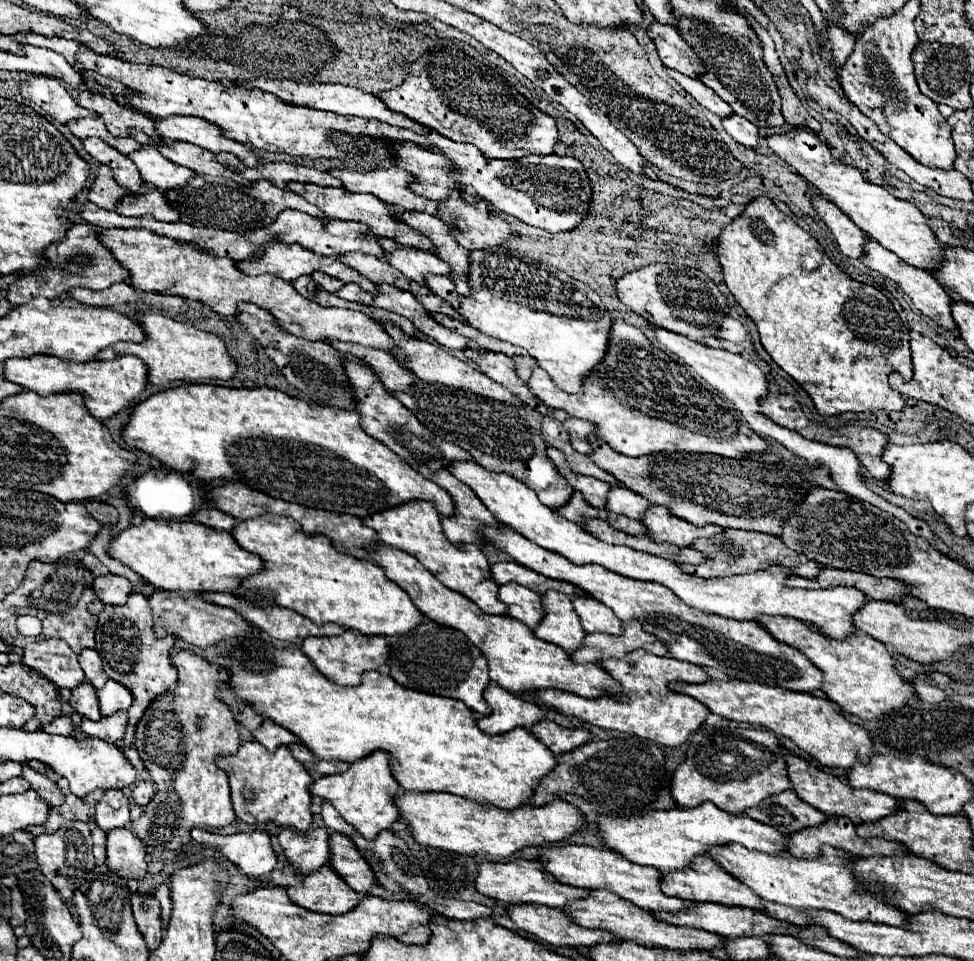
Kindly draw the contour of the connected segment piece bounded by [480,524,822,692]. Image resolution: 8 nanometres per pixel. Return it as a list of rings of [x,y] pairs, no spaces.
[[[504,524],[498,528],[480,528],[480,534],[486,544],[504,552],[524,568],[534,570],[546,578],[578,586],[598,602],[606,604],[622,622],[630,622],[632,618],[638,620],[648,634],[654,634],[660,642],[664,642],[670,656],[676,660],[692,662],[696,666],[712,666],[736,680],[780,686],[794,692],[820,690],[822,672],[808,658],[804,658],[800,650],[774,640],[756,622],[732,622],[730,618],[720,618],[718,614],[704,614],[702,610],[680,602],[676,594],[672,594],[666,586],[660,586],[656,582],[630,580],[620,574],[612,574],[610,570],[604,570],[604,566],[596,564],[576,566],[562,554],[554,554],[536,546],[534,542],[526,540],[522,534],[516,534],[516,530]]]

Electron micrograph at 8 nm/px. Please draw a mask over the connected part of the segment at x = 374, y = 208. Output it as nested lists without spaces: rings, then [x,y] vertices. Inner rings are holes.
[[[290,182],[288,184],[288,190],[292,190],[294,194],[300,194],[302,198],[306,198],[310,204],[318,206],[328,218],[338,218],[338,220],[354,220],[354,222],[362,222],[366,224],[372,234],[376,236],[384,236],[384,238],[392,238],[404,246],[414,246],[414,248],[420,248],[420,250],[434,250],[434,244],[418,234],[416,230],[412,230],[410,226],[398,222],[394,216],[392,216],[392,206],[384,204],[384,202],[378,202],[372,194],[348,194],[344,188],[320,188],[320,186],[312,186],[312,184],[304,184],[304,182]]]

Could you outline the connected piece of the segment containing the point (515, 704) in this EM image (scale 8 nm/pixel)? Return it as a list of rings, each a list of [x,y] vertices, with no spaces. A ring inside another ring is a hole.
[[[490,684],[486,690],[484,690],[484,700],[490,704],[492,708],[492,714],[488,716],[478,716],[474,714],[476,718],[476,724],[482,732],[488,732],[488,734],[504,734],[508,730],[514,730],[514,728],[530,728],[532,724],[540,722],[544,718],[544,710],[538,706],[538,704],[532,704],[512,692],[506,692],[504,688],[500,688],[498,684]]]

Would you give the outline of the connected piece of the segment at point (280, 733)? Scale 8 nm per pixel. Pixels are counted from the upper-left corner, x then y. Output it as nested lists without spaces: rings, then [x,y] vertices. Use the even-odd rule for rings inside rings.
[[[264,720],[264,724],[260,724],[260,728],[256,728],[254,732],[252,732],[252,736],[254,736],[254,740],[256,742],[260,742],[268,752],[274,752],[278,746],[288,746],[288,744],[294,744],[294,742],[298,742],[298,738],[292,734],[292,732],[288,732],[286,728],[282,728],[282,726],[278,726],[276,722],[272,722],[272,720]]]

